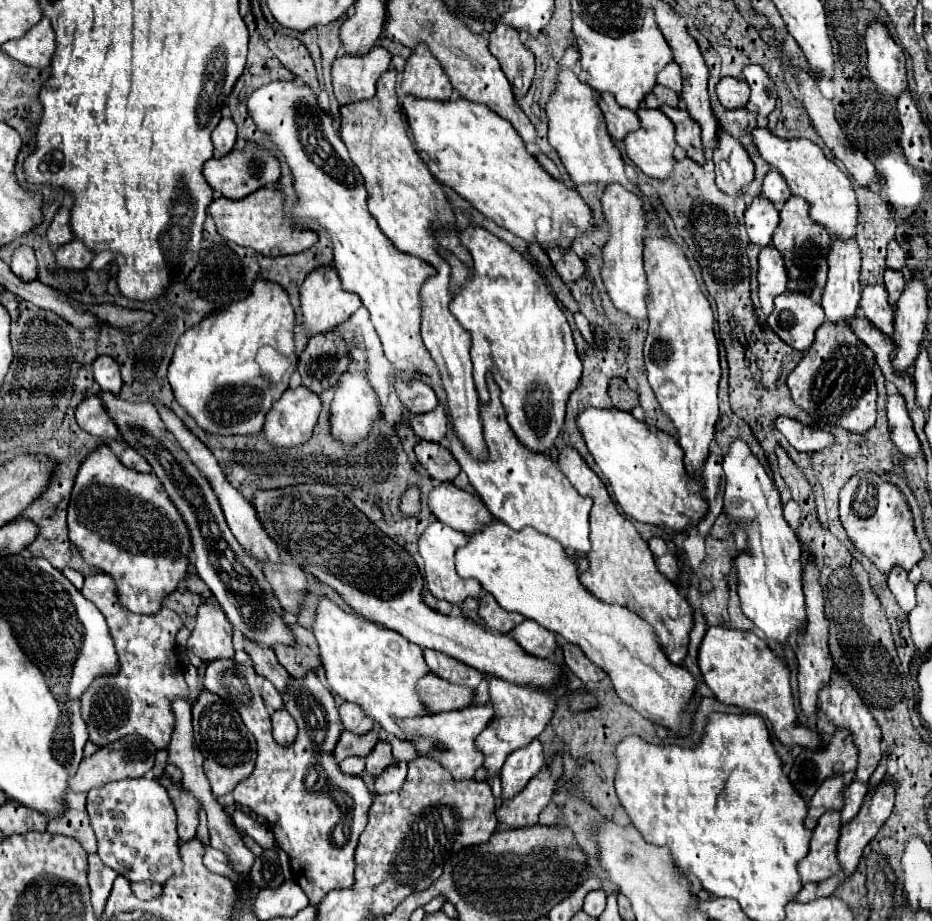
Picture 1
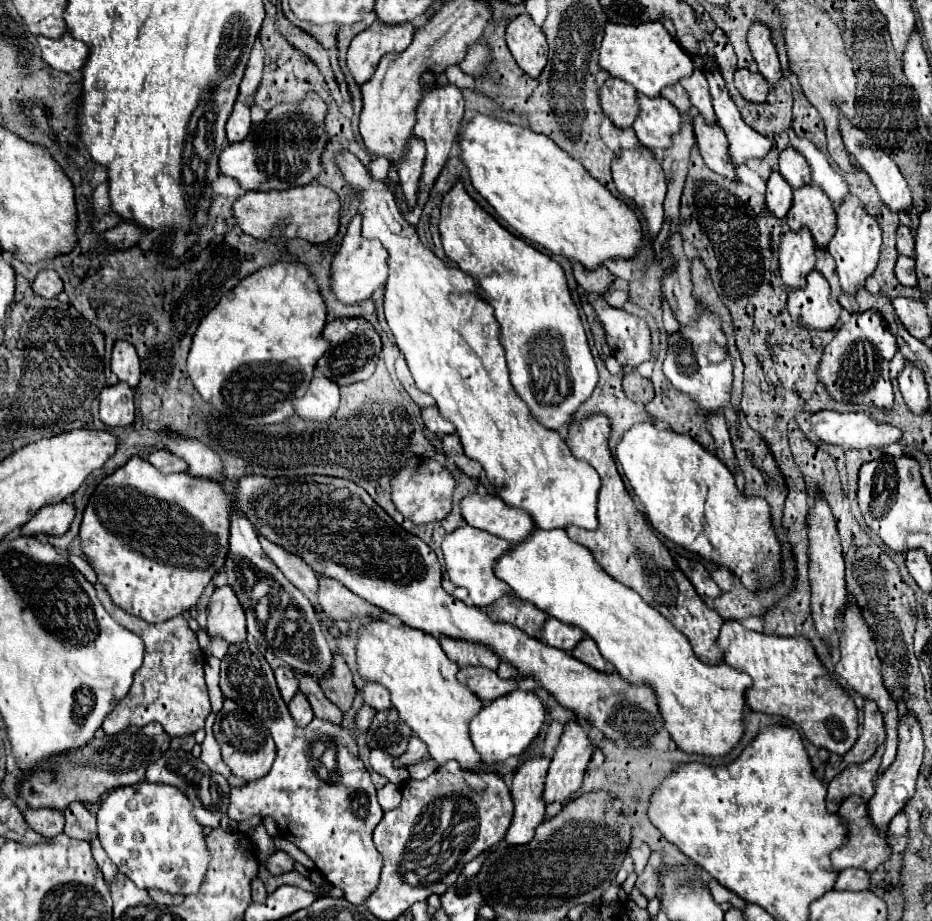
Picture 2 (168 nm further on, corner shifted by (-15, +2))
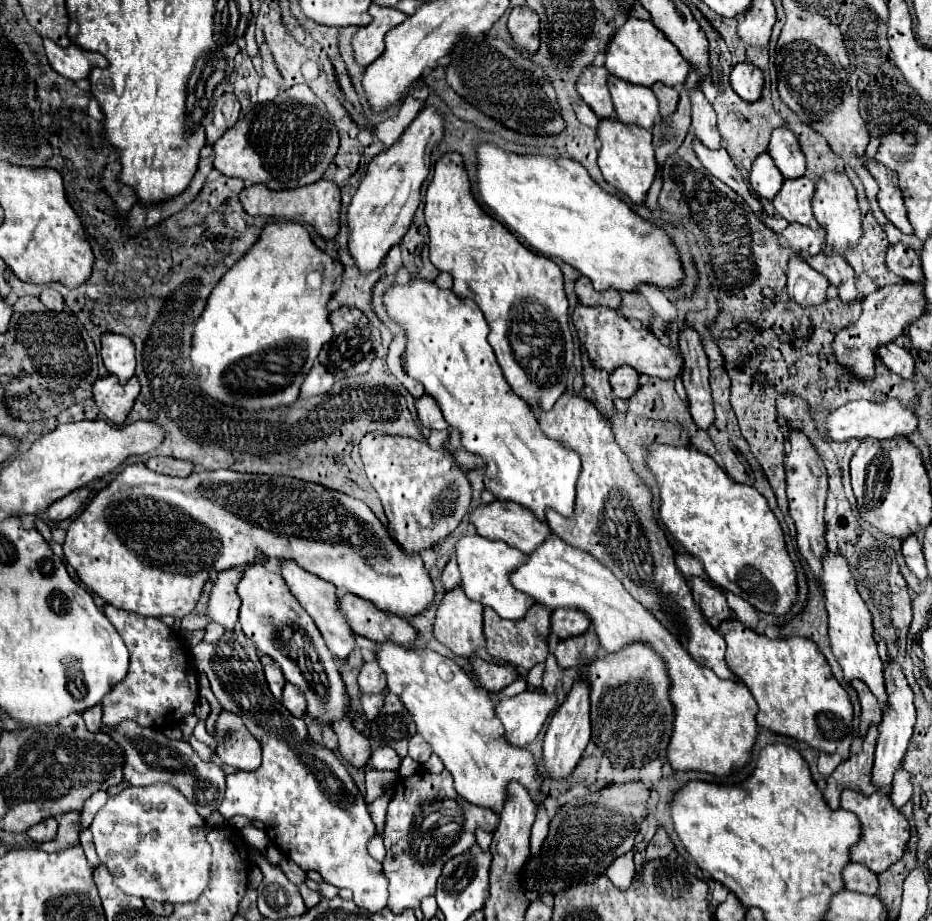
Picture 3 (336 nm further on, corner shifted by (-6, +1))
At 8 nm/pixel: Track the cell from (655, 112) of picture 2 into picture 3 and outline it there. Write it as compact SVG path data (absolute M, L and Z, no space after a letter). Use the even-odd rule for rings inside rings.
M609 75L609 93L621 123L633 123L651 129L659 119L659 103L649 87L631 85L629 81Z

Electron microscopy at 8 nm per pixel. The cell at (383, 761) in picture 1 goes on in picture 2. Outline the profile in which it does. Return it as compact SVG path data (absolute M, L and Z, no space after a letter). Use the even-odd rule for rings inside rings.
M412 736L410 742L408 742L406 752L400 754L398 758L394 758L394 768L408 768L410 764L418 764L426 758L430 758L430 754L426 750L426 744L418 736Z

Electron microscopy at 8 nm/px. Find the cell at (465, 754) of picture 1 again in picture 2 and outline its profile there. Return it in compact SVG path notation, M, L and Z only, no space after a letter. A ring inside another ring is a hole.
M514 690L508 696L500 696L494 702L486 704L472 720L470 720L470 740L480 754L482 762L492 766L504 762L510 756L520 756L540 732L544 722L544 706L536 692L530 690Z

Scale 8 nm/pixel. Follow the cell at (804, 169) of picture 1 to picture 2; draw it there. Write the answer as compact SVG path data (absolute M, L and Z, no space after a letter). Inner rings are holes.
M794 138L794 140L790 140L790 146L796 148L806 158L806 162L812 170L812 184L820 186L824 190L824 194L832 200L832 204L840 206L844 202L844 198L850 194L850 188L848 188L846 180L842 178L842 174L832 168L832 164L824 156L824 152L820 152L808 138Z

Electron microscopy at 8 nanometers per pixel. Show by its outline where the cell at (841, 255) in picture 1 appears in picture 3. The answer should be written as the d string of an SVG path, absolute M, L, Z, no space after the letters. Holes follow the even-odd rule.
M827 171L819 177L815 183L815 197L813 201L813 213L815 219L825 227L827 231L827 243L833 245L833 253L843 255L845 247L855 247L861 239L861 211L855 197L855 187L851 185L849 177L839 171Z

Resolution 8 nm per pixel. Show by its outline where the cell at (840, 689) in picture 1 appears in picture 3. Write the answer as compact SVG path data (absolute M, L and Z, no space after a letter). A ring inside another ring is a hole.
M827 549L823 559L823 573L821 583L825 589L825 605L829 611L829 639L831 649L839 665L843 667L845 679L851 681L853 677L861 679L869 685L871 693L879 699L881 705L887 703L887 693L883 685L883 661L877 653L877 643L873 639L873 625L871 625L871 611L867 609L865 601L857 591L857 583L849 571L847 559L841 553L831 553Z

